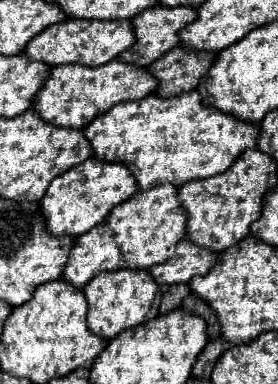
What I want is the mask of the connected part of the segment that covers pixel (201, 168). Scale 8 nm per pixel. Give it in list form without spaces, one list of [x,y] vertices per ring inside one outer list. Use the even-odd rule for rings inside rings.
[[[198,90],[180,94],[180,96],[170,96],[170,98],[150,94],[142,100],[120,102],[118,106],[110,108],[106,114],[94,118],[94,124],[84,128],[84,134],[90,140],[94,154],[102,160],[124,162],[136,176],[140,190],[154,188],[156,184],[164,184],[164,182],[170,182],[176,188],[180,188],[190,180],[202,180],[214,174],[222,174],[232,166],[232,162],[244,150],[256,148],[258,132],[260,132],[260,124],[238,120],[236,116],[226,114],[214,106],[206,106]]]

